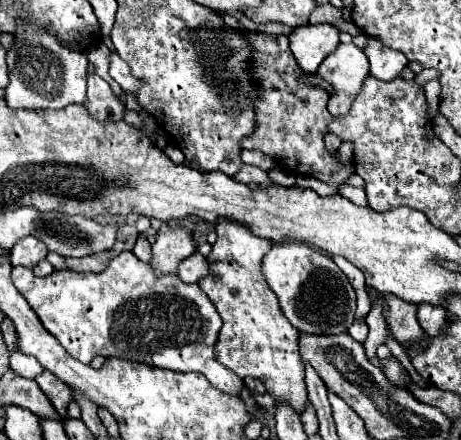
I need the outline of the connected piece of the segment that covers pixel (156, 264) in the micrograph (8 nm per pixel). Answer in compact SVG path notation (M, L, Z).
M171 228L157 232L157 242L151 246L151 268L155 276L177 274L177 266L181 260L195 252L195 242L191 234L183 228Z

